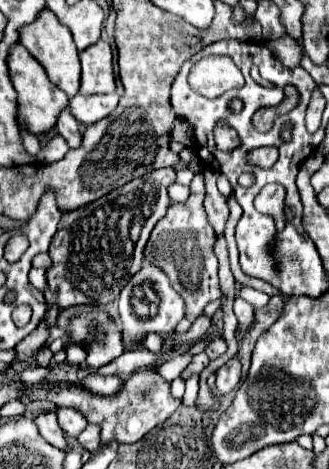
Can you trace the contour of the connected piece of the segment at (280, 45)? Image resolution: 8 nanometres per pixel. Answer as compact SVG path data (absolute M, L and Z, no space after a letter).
M283 36L281 40L271 40L271 42L267 42L267 46L271 46L273 54L275 54L287 68L299 66L299 62L301 62L301 58L303 58L303 46L299 44L299 40L291 38L291 36Z

